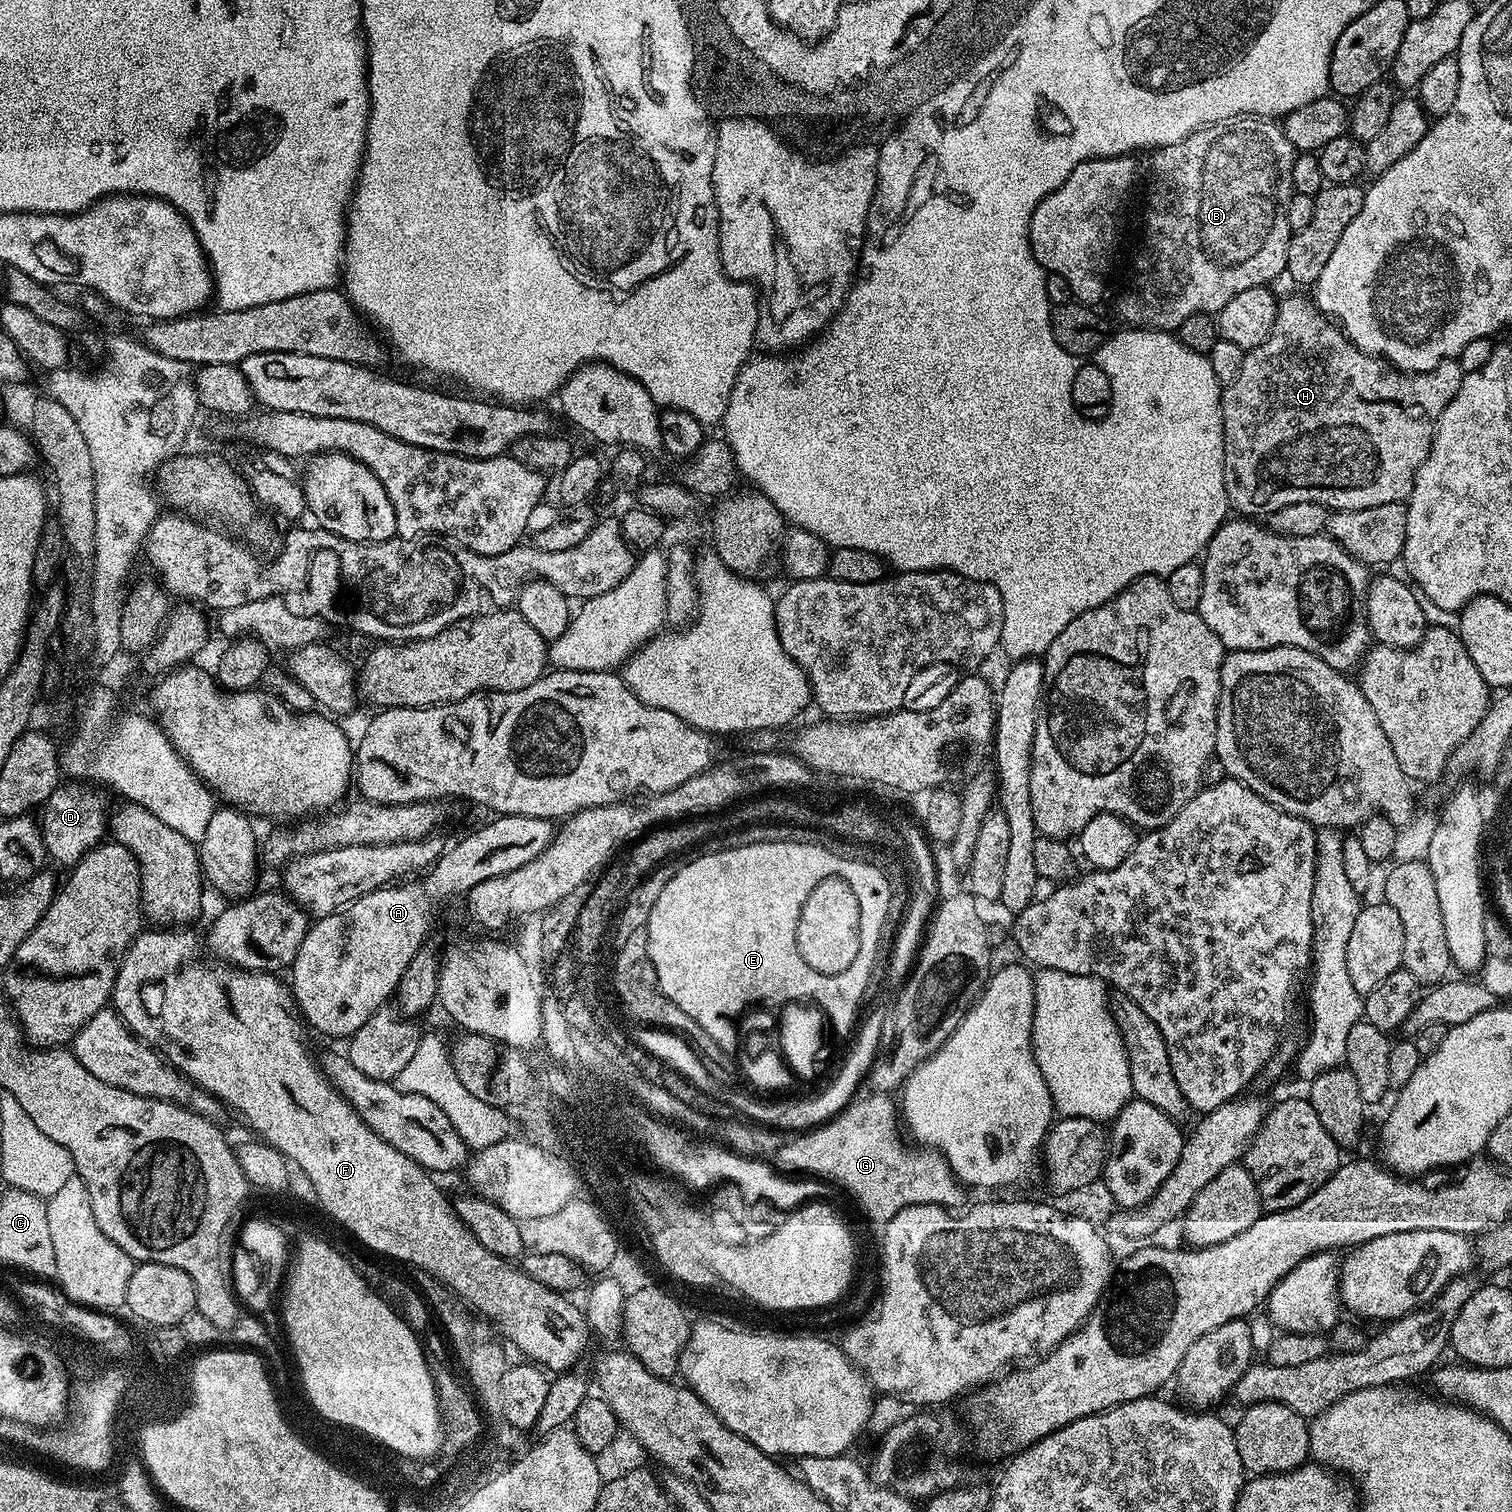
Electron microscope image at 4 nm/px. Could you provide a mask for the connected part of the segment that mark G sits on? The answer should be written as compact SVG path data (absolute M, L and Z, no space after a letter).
M872 1092L867 1095L861 1100L853 1099L833 1118L819 1127L793 1135L774 1155L775 1167L788 1174L807 1174L812 1178L823 1178L836 1186L841 1184L856 1199L857 1206L870 1219L880 1220L879 1222L886 1222L894 1218L898 1210L915 1204L939 1204L940 1207L949 1210L959 1209L961 1207L959 1204L964 1200L965 1189L953 1176L944 1157L935 1150L907 1148L900 1141L902 1128L898 1123L897 1101L883 1092Z

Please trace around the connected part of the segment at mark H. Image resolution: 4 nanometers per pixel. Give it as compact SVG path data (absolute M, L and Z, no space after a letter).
M1288 296L1276 305L1274 326L1262 342L1262 346L1251 348L1244 353L1242 370L1234 382L1223 385L1220 393L1222 426L1224 427L1224 481L1228 503L1237 513L1248 518L1264 518L1269 512L1282 510L1290 502L1318 502L1324 508L1342 510L1366 510L1370 506L1386 506L1407 501L1412 494L1414 478L1430 454L1432 439L1436 436L1436 423L1446 406L1458 394L1458 386L1464 381L1464 371L1459 359L1443 360L1434 370L1425 372L1402 372L1381 360L1379 356L1367 356L1358 346L1348 341L1347 336L1333 321L1329 320L1311 299L1304 296Z

